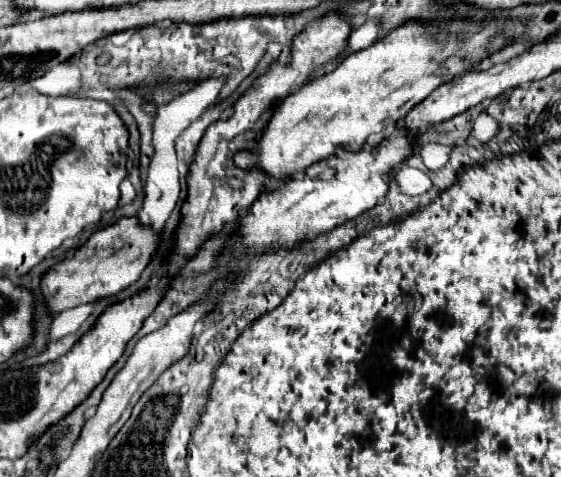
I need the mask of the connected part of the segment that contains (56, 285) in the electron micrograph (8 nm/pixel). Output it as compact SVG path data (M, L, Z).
M136 217L118 219L114 225L96 231L82 247L74 251L74 255L64 257L48 271L44 271L40 279L40 289L48 313L54 315L64 309L94 303L120 293L122 289L132 285L146 269L150 257L158 247L158 241L158 233L148 227L140 227Z

